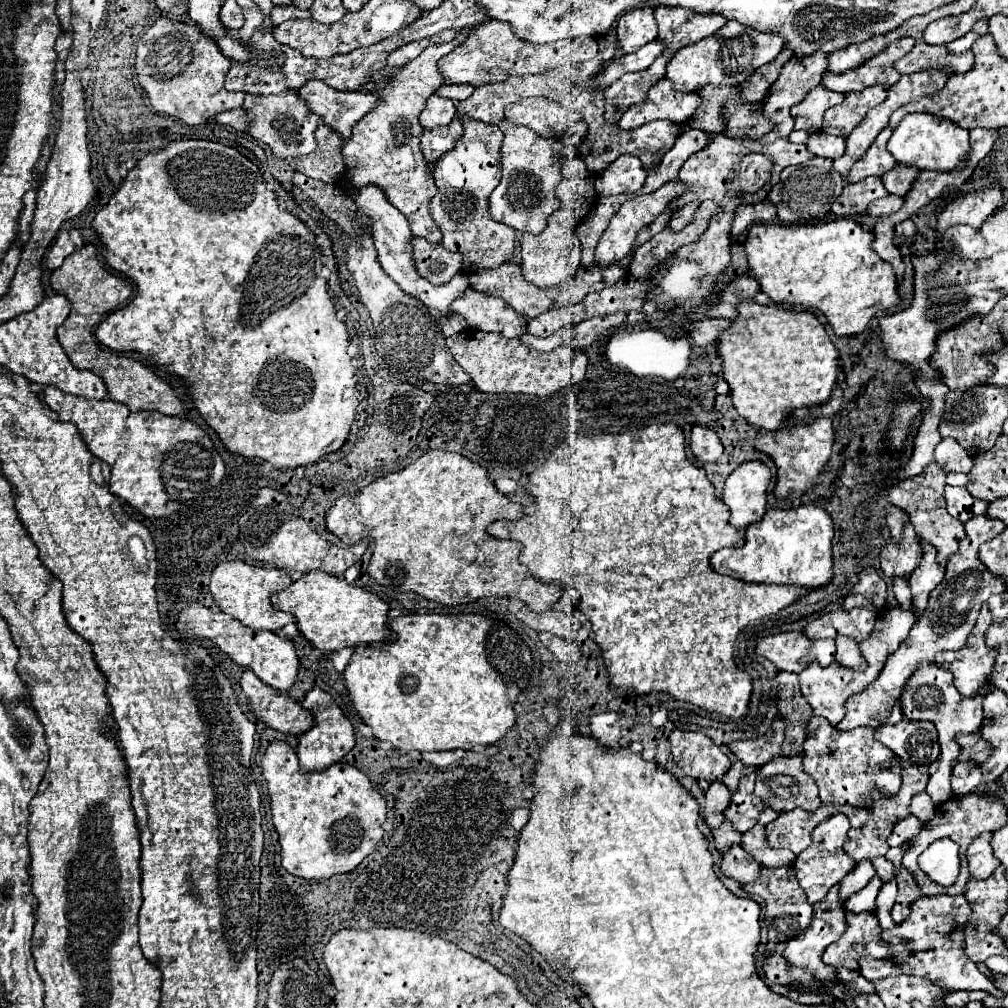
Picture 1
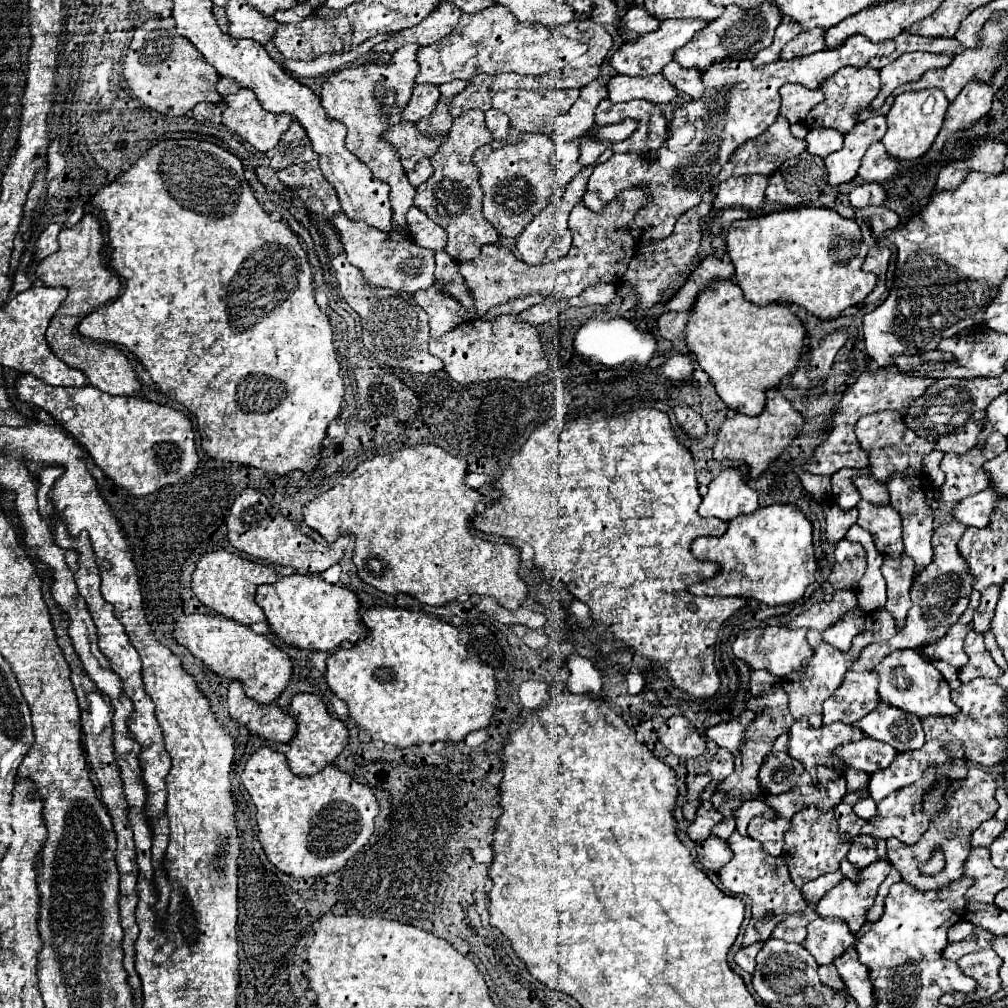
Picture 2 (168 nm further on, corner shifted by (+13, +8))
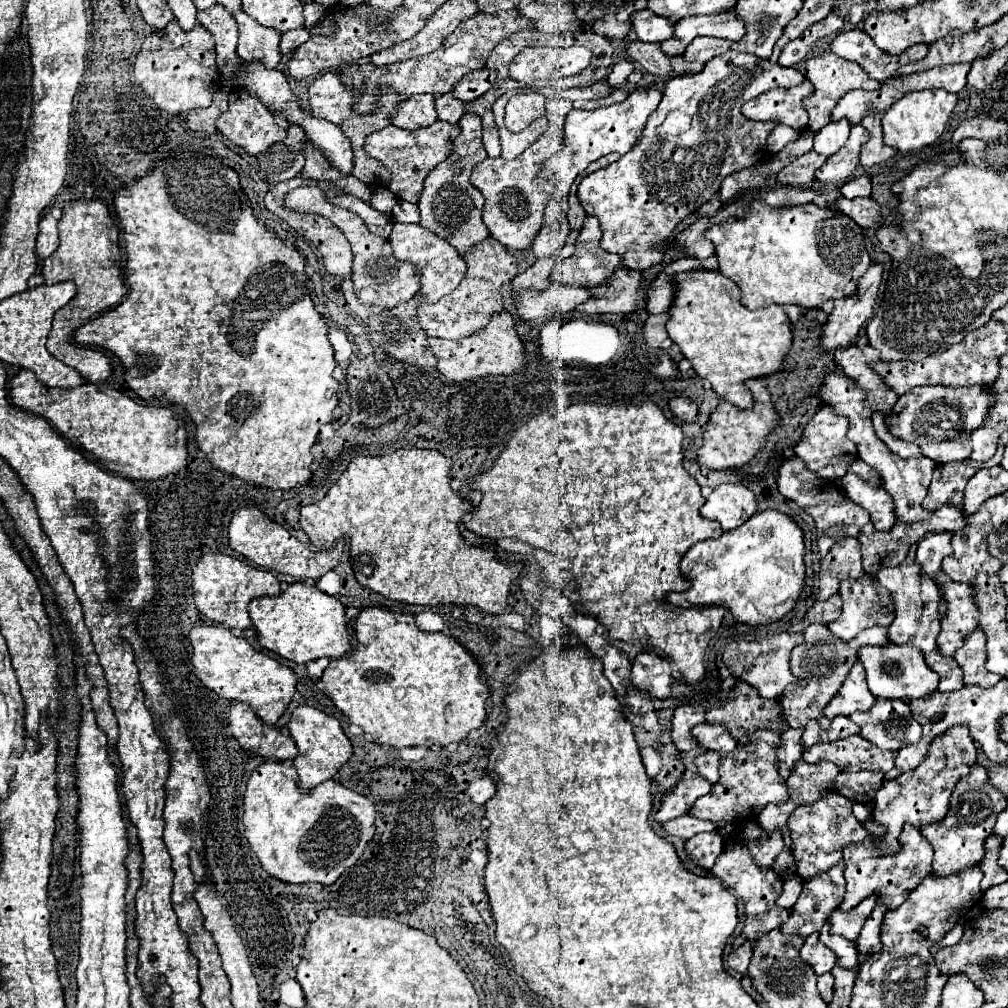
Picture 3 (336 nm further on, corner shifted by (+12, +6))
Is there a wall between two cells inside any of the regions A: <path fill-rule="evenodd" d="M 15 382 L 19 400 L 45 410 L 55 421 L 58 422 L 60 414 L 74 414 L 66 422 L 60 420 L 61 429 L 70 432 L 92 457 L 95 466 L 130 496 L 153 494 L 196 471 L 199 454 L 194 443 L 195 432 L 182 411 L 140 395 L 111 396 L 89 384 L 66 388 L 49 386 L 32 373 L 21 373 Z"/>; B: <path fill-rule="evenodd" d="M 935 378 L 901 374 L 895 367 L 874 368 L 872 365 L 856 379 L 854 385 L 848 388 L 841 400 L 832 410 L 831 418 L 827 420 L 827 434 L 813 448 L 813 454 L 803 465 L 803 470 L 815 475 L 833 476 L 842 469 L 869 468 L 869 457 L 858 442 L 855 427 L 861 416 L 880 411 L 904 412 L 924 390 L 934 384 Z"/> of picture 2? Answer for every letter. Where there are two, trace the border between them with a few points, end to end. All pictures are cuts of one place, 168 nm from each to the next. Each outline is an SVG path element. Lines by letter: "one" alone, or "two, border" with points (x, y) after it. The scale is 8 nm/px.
A: one
B: one

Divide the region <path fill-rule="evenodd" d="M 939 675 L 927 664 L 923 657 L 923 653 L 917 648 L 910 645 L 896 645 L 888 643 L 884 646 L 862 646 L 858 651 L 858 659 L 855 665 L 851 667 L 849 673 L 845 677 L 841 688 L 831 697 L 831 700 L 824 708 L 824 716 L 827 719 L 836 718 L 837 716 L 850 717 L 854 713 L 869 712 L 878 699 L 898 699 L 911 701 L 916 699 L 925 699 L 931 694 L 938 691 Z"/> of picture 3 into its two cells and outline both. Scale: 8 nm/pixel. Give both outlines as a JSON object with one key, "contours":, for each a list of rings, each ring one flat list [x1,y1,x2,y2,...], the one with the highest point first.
{"contours":[[[893,643,884,646,864,645,859,648,858,660,863,663,867,687,878,699,911,701,925,699,938,691,939,675,927,666,923,653,913,646]],[[857,659,845,677,841,688,831,697,831,700,824,708,824,716,827,719,837,716,850,717,854,713,869,712,874,706,875,696,867,687,866,673,863,663]]]}

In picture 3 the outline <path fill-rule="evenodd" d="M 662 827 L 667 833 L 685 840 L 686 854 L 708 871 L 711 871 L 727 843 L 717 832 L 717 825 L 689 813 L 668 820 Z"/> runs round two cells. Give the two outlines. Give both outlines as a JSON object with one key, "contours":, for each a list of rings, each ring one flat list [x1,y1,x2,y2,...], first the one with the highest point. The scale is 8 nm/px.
{"contours":[[[689,813,683,814,683,816,679,816,679,818,674,818,674,820,668,820,662,827,667,833,675,835,676,837,678,836,685,841,701,832,711,832,718,828,717,825,709,820,696,818]],[[715,829,711,832,701,832,686,840,684,850,698,865,711,871,716,859,724,851,726,843,727,840,723,839]]]}

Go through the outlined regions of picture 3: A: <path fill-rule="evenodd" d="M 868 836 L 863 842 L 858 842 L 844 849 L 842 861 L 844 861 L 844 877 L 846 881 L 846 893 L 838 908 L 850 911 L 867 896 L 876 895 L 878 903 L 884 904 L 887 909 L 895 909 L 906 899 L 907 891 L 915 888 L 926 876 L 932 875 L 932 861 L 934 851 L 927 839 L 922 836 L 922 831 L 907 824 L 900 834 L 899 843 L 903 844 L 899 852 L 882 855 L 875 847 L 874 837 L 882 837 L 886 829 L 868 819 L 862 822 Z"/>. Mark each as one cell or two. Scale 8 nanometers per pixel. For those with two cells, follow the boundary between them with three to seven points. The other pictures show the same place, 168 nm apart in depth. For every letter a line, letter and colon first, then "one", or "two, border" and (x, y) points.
A: one

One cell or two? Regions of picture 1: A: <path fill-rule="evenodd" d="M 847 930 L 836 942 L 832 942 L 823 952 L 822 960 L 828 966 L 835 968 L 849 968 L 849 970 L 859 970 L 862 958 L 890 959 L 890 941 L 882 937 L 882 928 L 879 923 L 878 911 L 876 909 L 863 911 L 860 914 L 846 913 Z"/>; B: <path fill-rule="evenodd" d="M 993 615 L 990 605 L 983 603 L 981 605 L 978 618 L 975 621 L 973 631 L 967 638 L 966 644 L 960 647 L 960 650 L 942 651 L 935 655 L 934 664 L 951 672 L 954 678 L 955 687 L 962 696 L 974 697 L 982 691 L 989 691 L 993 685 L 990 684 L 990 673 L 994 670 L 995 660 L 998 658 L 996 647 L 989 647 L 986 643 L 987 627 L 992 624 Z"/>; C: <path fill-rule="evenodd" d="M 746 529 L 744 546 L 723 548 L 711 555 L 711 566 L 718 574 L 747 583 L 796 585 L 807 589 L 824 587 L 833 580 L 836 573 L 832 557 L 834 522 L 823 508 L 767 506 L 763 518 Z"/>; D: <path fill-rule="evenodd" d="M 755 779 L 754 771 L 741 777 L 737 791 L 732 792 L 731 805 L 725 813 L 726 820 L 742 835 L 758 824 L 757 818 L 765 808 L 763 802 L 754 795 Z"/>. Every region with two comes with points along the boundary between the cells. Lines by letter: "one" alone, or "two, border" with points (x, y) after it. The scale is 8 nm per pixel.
A: one
B: one
C: one
D: one

